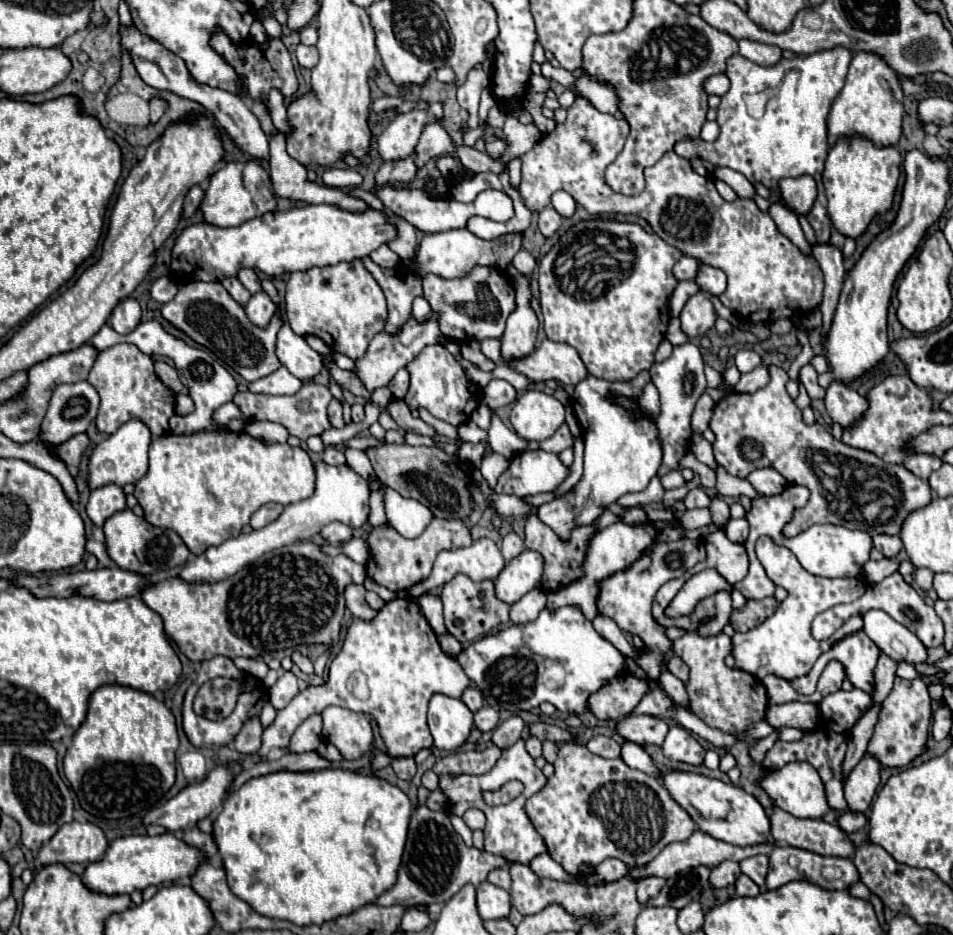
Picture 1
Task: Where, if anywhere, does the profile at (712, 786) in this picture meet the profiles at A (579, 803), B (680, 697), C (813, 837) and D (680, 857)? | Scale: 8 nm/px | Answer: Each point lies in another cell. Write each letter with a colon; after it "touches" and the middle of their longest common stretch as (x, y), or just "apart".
A: touches (677, 803)
B: apart
C: touches (769, 827)
D: touches (728, 842)

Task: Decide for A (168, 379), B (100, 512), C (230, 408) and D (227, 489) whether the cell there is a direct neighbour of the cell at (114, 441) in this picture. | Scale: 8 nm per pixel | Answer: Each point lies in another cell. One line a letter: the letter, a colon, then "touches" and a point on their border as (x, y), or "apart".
A: apart
B: touches (108, 483)
C: apart
D: touches (148, 461)

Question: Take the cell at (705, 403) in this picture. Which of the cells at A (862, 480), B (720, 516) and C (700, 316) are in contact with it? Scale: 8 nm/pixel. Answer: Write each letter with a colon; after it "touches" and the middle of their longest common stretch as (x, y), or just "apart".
A: touches (711, 415)
B: apart
C: apart

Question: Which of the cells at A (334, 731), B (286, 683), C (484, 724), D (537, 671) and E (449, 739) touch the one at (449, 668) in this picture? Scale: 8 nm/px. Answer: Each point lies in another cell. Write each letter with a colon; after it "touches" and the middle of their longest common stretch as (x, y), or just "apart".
A: touches (347, 708)
B: touches (290, 700)
C: apart
D: touches (463, 670)
E: touches (427, 712)

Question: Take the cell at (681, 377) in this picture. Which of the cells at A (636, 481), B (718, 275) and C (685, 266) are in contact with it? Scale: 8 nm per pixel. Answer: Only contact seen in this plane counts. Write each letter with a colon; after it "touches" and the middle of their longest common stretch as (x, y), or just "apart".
A: touches (661, 443)
B: apart
C: apart

